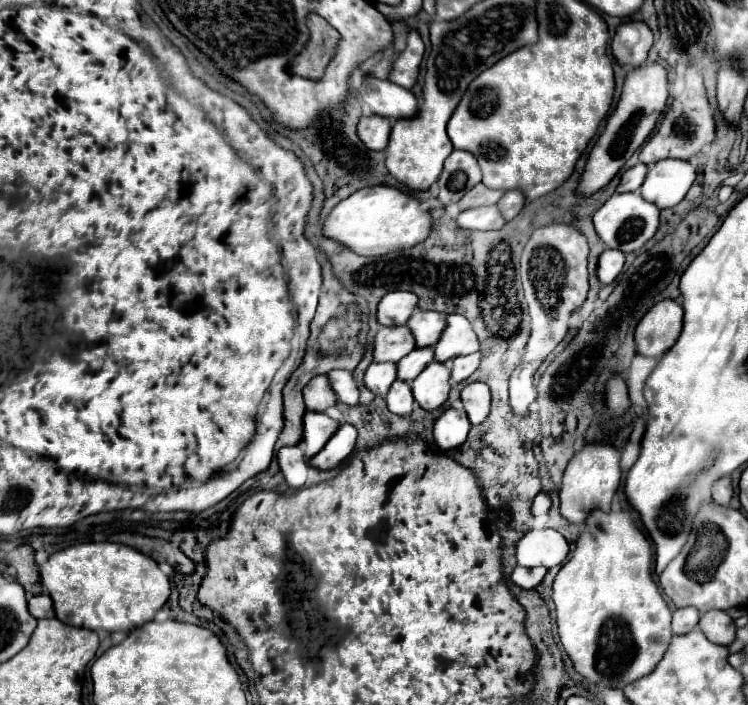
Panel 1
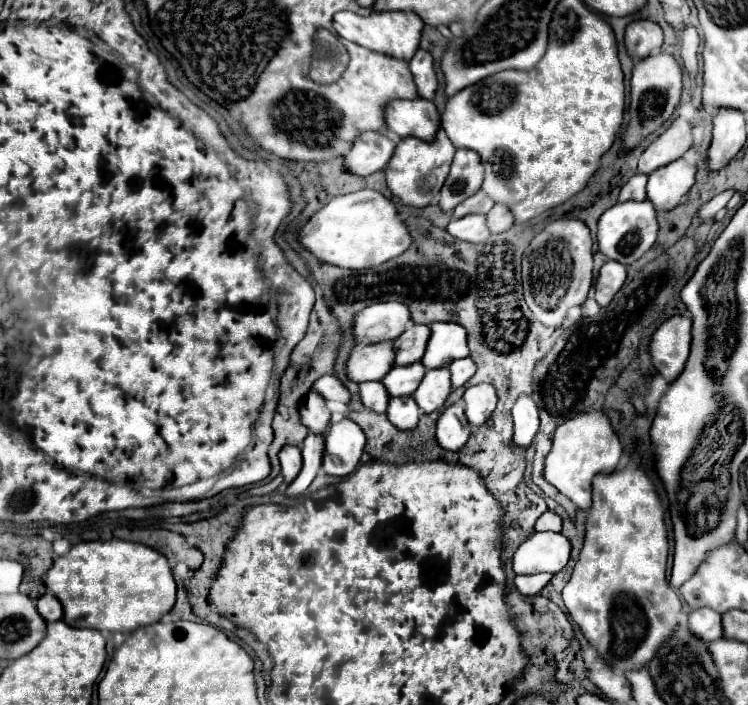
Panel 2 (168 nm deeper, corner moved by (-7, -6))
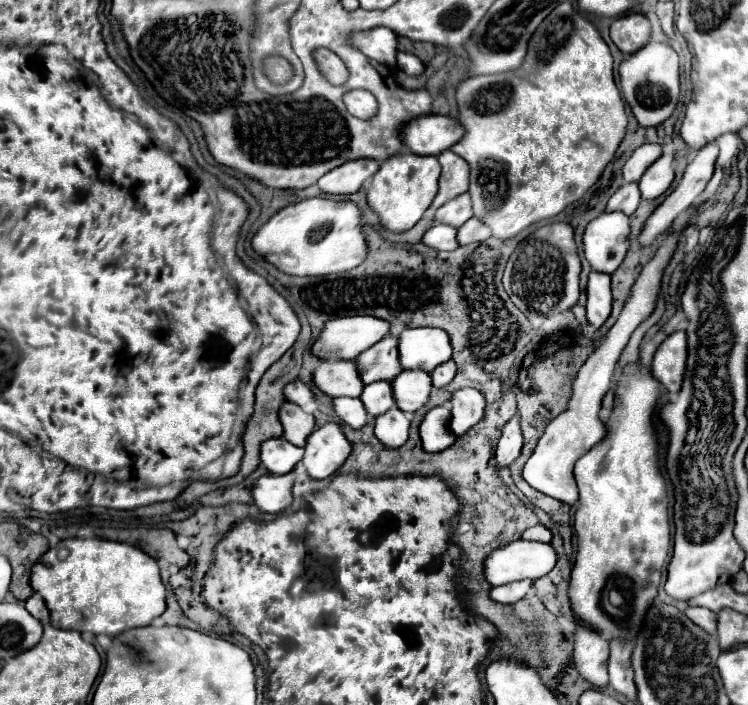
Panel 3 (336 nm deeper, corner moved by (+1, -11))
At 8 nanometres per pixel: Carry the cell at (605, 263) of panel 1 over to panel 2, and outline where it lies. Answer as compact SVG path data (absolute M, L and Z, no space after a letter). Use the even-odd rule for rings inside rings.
M606 261L600 269L600 275L596 279L596 295L600 307L608 307L614 295L620 291L620 287L626 281L626 265L620 265L616 261Z

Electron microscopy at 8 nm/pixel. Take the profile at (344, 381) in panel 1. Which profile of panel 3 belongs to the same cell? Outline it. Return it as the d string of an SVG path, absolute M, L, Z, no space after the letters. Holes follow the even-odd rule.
M296 380L296 382L288 384L288 388L284 388L284 396L286 396L288 402L300 404L300 407L305 412L316 405L316 398L314 398L312 390L302 380Z

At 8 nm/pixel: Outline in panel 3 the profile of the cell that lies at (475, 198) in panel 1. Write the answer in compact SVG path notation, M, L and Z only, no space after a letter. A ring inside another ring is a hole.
M460 194L436 210L436 222L450 224L454 228L460 228L470 218L472 218L470 194Z

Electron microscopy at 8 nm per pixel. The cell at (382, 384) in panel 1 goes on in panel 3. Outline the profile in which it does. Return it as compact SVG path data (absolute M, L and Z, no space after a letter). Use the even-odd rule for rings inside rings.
M336 398L334 400L336 416L342 418L352 428L362 428L368 422L368 410L360 398Z

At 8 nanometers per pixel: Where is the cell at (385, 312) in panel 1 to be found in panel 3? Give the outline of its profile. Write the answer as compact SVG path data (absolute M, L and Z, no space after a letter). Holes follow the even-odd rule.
M376 316L334 318L324 326L320 338L312 346L312 352L318 358L338 356L342 360L354 360L386 334L390 334L388 320Z

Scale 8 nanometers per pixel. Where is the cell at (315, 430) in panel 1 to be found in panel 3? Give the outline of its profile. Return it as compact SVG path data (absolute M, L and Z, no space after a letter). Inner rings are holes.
M296 472L284 476L262 476L254 482L252 494L254 504L270 514L284 512L292 504L292 486L296 482Z

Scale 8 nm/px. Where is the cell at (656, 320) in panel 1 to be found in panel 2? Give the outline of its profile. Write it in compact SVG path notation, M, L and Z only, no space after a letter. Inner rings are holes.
M674 315L664 321L652 335L650 355L656 371L672 383L684 369L690 353L690 329L692 321L684 315Z

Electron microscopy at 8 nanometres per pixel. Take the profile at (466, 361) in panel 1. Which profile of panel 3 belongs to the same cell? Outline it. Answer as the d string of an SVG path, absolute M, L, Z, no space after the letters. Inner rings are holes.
M448 360L444 364L440 364L434 372L432 372L432 386L434 388L444 388L452 382L452 378L456 376L456 362Z

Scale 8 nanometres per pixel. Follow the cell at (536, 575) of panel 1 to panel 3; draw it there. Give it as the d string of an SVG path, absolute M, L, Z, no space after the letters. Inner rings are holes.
M520 580L516 584L504 584L504 586L496 586L490 590L490 598L500 602L500 604L514 604L518 600L522 600L530 588L532 588L532 580Z

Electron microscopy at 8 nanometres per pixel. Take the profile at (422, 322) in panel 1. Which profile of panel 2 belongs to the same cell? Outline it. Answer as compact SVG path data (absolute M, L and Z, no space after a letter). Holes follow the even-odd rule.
M410 323L406 331L398 339L394 339L394 367L420 361L426 343L428 343L428 327Z

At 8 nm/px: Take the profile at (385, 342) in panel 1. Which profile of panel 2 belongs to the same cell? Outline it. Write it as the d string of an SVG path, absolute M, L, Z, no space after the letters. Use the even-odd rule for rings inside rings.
M392 341L366 345L362 349L354 347L346 361L346 377L354 383L380 381L392 369Z

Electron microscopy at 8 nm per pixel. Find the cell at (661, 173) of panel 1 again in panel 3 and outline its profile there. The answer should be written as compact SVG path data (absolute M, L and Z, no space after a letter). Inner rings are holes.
M666 150L664 156L660 156L660 160L656 160L656 164L652 164L644 172L644 176L638 182L642 200L656 200L672 186L674 182L672 162L674 162L674 154Z

